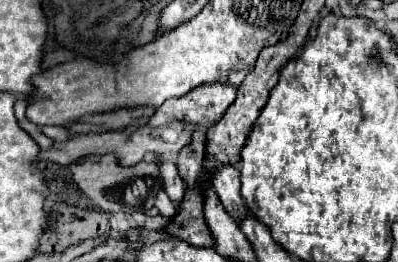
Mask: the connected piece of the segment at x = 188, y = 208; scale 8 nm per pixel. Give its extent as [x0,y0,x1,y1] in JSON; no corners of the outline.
[167,188,213,246]

